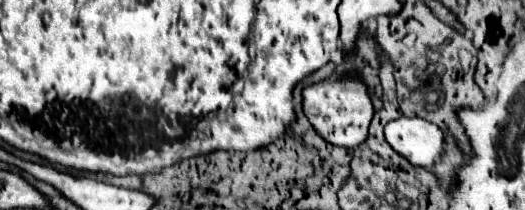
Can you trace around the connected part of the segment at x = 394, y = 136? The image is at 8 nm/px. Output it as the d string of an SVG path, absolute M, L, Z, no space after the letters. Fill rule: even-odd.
M401 116L385 126L385 138L393 150L405 156L415 166L433 166L443 152L443 132L437 124Z

